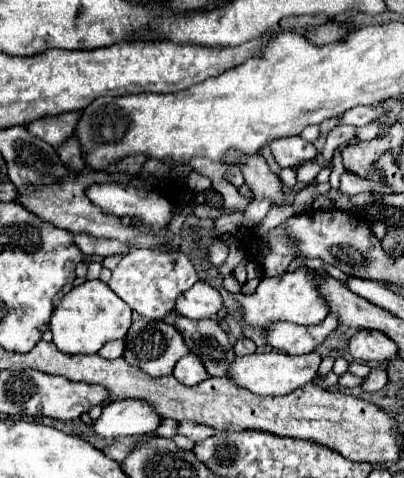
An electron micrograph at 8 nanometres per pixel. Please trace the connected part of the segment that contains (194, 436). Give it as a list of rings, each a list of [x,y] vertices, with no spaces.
[[[185,421],[185,423],[181,423],[177,431],[179,431],[181,435],[189,437],[189,439],[195,441],[195,443],[199,443],[199,441],[203,441],[203,439],[215,435],[215,429],[211,429],[209,425],[199,425],[199,423],[195,423],[195,421]]]

